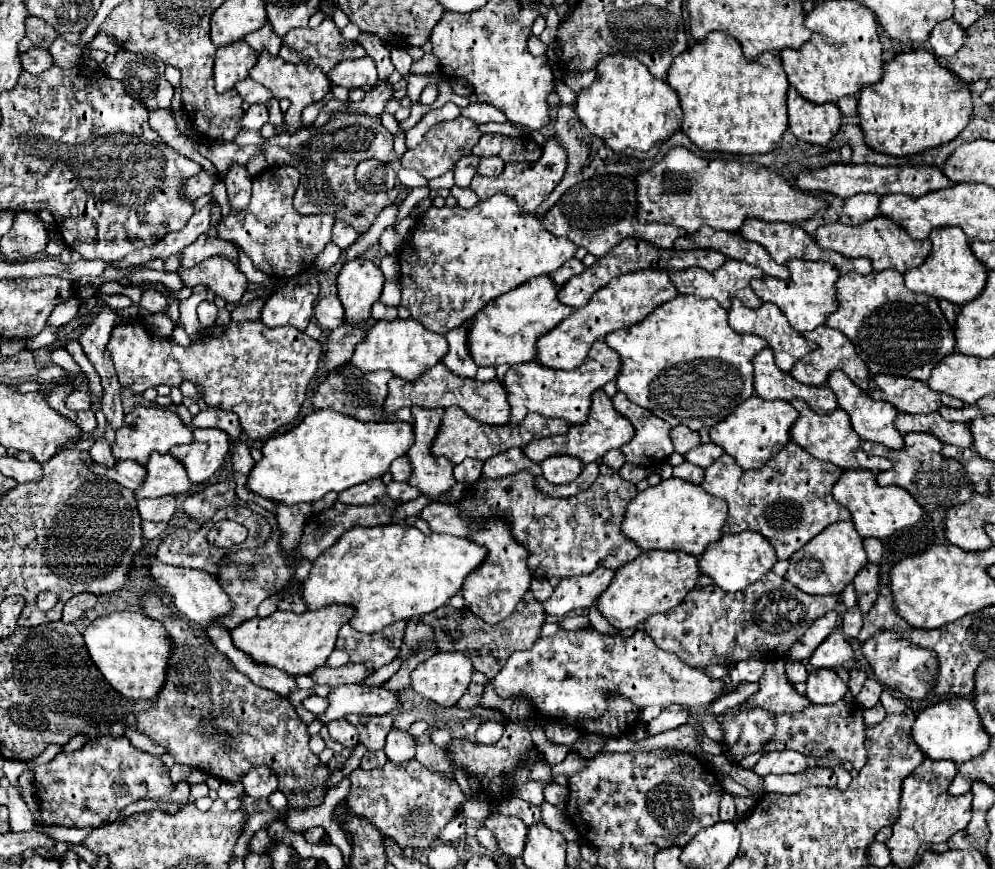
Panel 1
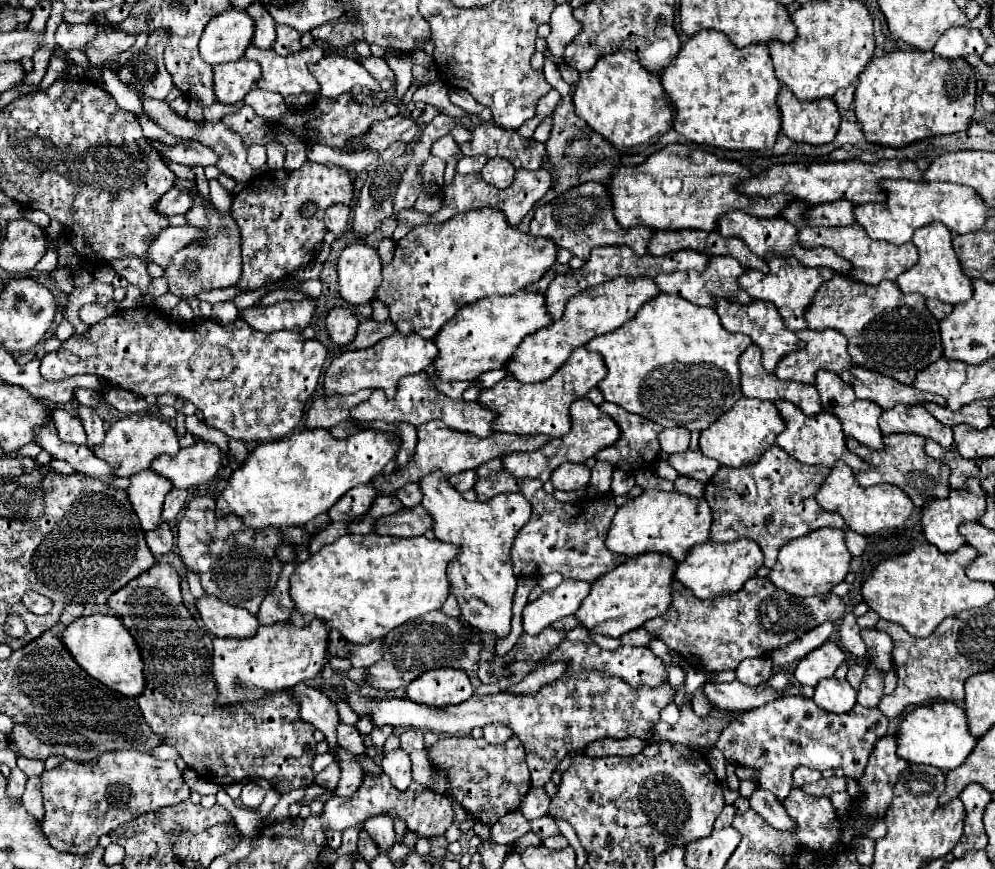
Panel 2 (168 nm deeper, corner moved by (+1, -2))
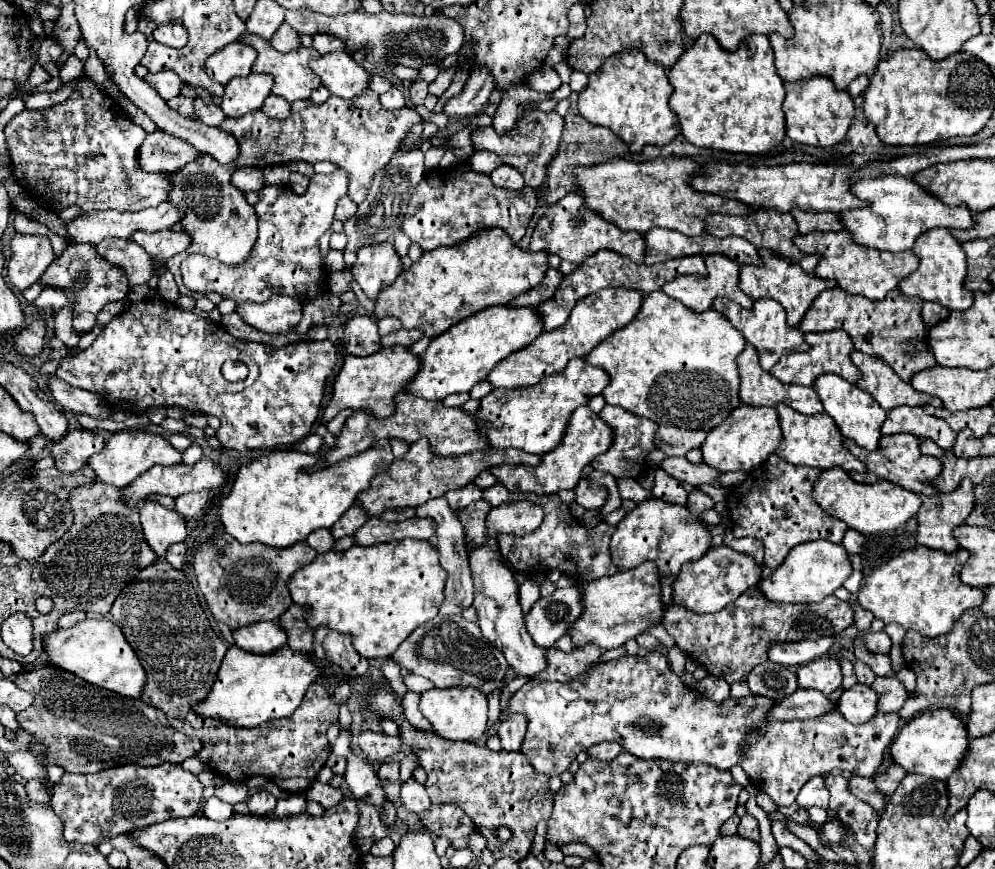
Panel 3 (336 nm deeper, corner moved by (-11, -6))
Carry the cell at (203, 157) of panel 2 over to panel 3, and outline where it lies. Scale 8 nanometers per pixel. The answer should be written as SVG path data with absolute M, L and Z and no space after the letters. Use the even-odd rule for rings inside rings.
M156 130L146 134L142 142L138 150L138 166L148 172L172 172L196 160L196 156L198 152L184 140L164 130Z

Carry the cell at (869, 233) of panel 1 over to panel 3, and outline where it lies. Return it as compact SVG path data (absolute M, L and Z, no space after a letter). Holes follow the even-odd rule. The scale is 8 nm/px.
M846 230L840 232L810 232L810 234L798 234L794 238L794 246L806 254L818 254L820 262L814 270L814 274L818 278L828 278L828 280L836 280L838 286L848 292L848 294L862 294L870 300L882 300L886 298L886 294L890 290L894 290L898 286L898 282L902 278L906 278L908 274L912 274L918 268L918 258L914 256L914 252L900 252L900 254L892 254L892 252L876 252L876 250L868 250L866 246L860 246L856 242L852 242L852 238L848 236Z

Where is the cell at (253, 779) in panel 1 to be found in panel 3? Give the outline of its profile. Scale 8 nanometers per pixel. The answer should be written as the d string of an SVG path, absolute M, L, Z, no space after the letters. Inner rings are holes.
M258 790L258 792L254 792L254 794L248 798L246 804L248 804L248 810L250 810L252 814L264 816L264 814L270 814L270 812L274 810L276 798L274 798L270 792L266 792L266 790Z

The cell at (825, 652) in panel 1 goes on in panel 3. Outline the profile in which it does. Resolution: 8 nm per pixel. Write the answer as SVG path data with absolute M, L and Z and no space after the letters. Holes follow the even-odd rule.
M818 658L806 666L798 668L798 688L820 690L822 694L832 694L842 684L842 672L836 658Z

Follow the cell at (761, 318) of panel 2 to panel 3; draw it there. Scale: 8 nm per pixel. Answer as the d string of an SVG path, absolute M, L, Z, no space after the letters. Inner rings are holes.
M716 298L714 308L718 312L722 312L732 322L732 326L738 328L744 334L746 342L752 344L758 350L760 366L766 372L780 360L780 356L793 352L805 352L805 349L807 349L807 343L802 338L802 332L796 330L796 328L790 328L786 324L786 312L780 304L776 304L776 300L766 300L766 298L754 300L754 306L750 310L746 310L742 306L738 306L736 302L728 300L728 298Z

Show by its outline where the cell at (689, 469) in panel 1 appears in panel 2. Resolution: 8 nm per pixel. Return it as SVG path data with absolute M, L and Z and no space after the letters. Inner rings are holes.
M678 476L676 482L674 482L676 490L682 492L682 494L688 494L688 496L702 496L704 494L704 484L702 482L696 482L694 478L684 478L684 476Z

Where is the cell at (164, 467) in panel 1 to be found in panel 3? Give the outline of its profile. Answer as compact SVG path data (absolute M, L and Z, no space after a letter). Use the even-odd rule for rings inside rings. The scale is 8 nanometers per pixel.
M146 502L140 508L140 524L142 524L142 534L148 542L148 546L160 556L166 556L168 546L184 542L188 532L186 532L186 522L180 514L174 510L168 510L160 506L158 502Z

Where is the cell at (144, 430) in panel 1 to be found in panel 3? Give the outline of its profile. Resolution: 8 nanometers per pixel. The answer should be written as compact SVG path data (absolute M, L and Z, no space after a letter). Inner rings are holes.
M120 430L120 432L112 434L112 438L106 442L106 446L100 454L88 458L88 466L94 470L96 480L114 484L116 488L124 488L130 482L134 482L140 474L150 470L152 466L156 466L156 464L174 466L174 464L180 464L180 460L182 460L182 454L178 450L174 450L166 438L144 432L144 430Z

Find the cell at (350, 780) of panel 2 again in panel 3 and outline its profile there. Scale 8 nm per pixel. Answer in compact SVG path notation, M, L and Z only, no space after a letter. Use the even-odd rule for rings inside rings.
M358 800L358 806L360 806L360 820L358 820L358 828L356 828L356 834L360 838L368 838L368 836L374 836L374 838L384 838L390 834L388 826L384 826L382 822L382 812L376 806L372 804L364 804Z

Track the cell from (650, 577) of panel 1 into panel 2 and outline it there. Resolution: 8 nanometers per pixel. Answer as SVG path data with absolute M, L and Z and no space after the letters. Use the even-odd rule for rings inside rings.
M654 552L628 558L610 574L592 582L590 594L584 598L580 610L576 612L580 624L590 632L620 638L622 634L640 628L646 620L664 616L672 604L672 574L676 572L676 566L678 562L674 562L674 558Z

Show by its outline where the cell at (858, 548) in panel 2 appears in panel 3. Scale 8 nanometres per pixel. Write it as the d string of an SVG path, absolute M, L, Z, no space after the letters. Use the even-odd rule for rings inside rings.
M848 528L842 538L842 546L846 546L846 552L850 554L860 554L862 542L864 542L864 536L860 532L854 532L852 528Z

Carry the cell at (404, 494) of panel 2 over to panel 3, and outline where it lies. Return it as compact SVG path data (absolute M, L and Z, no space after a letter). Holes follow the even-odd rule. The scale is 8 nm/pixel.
M444 496L429 500L416 508L416 514L420 518L432 518L436 522L436 536L438 536L438 556L440 566L448 572L446 586L444 586L444 602L440 606L442 616L454 616L462 614L464 608L470 608L474 602L474 586L472 586L472 574L468 566L468 554L464 546L464 528L458 520L458 516L450 510L450 506Z

